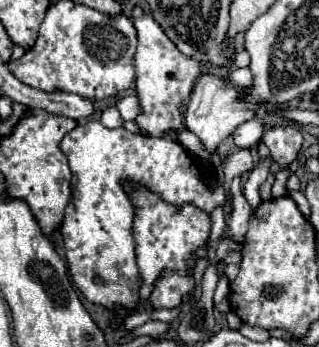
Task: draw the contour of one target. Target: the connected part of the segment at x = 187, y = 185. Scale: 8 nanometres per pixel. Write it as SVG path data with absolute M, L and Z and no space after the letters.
M98 120L78 124L70 130L62 138L60 150L66 154L72 170L72 198L60 226L72 280L88 302L106 308L122 304L128 310L134 310L140 286L132 238L134 206L126 196L122 182L134 180L144 184L176 206L194 202L208 214L216 206L228 202L224 188L210 190L204 168L200 168L200 164L178 142L132 134L124 128L108 130Z

